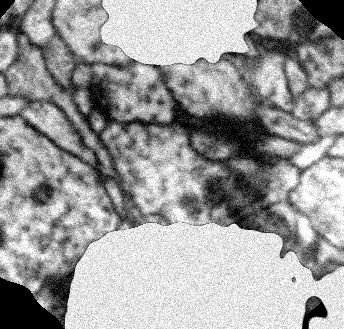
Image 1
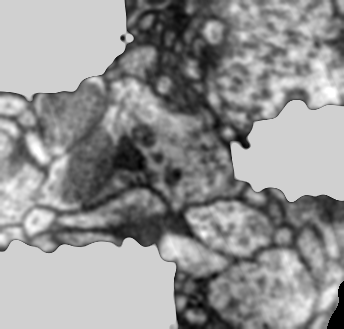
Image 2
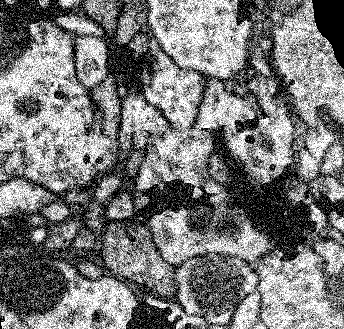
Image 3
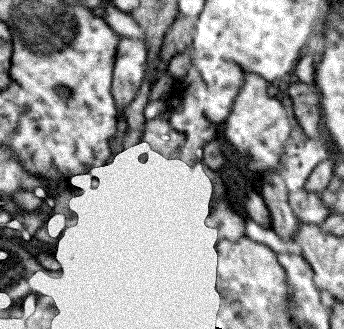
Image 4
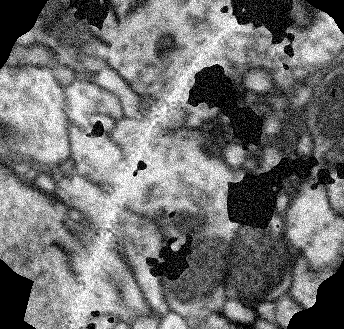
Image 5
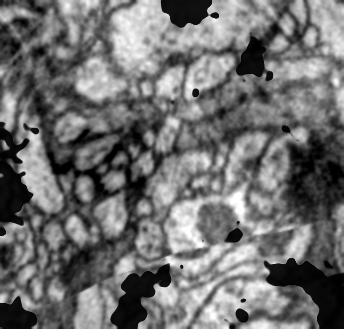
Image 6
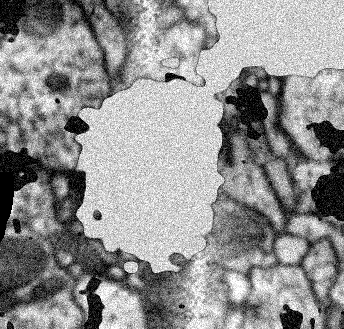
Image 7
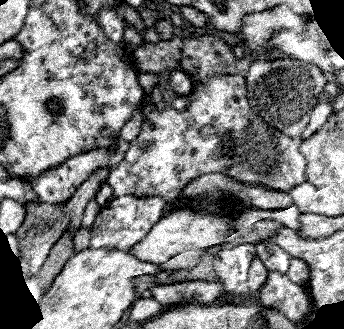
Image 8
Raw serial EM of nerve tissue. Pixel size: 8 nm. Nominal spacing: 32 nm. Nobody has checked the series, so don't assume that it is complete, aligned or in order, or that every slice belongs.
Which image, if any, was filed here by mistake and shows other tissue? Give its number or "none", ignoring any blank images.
6

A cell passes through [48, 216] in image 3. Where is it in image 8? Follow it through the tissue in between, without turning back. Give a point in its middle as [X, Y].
[133, 37]

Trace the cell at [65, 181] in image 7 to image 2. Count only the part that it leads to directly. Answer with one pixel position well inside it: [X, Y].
[211, 31]

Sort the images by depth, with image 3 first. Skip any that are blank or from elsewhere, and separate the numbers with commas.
3, 4, 1, 8, 2, 5, 7

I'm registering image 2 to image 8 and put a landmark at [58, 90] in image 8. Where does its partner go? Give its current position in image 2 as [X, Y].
[294, 84]

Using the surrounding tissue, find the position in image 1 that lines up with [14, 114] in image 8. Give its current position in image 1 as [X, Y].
[7, 178]

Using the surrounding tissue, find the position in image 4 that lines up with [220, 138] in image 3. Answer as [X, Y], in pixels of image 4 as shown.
[219, 131]

